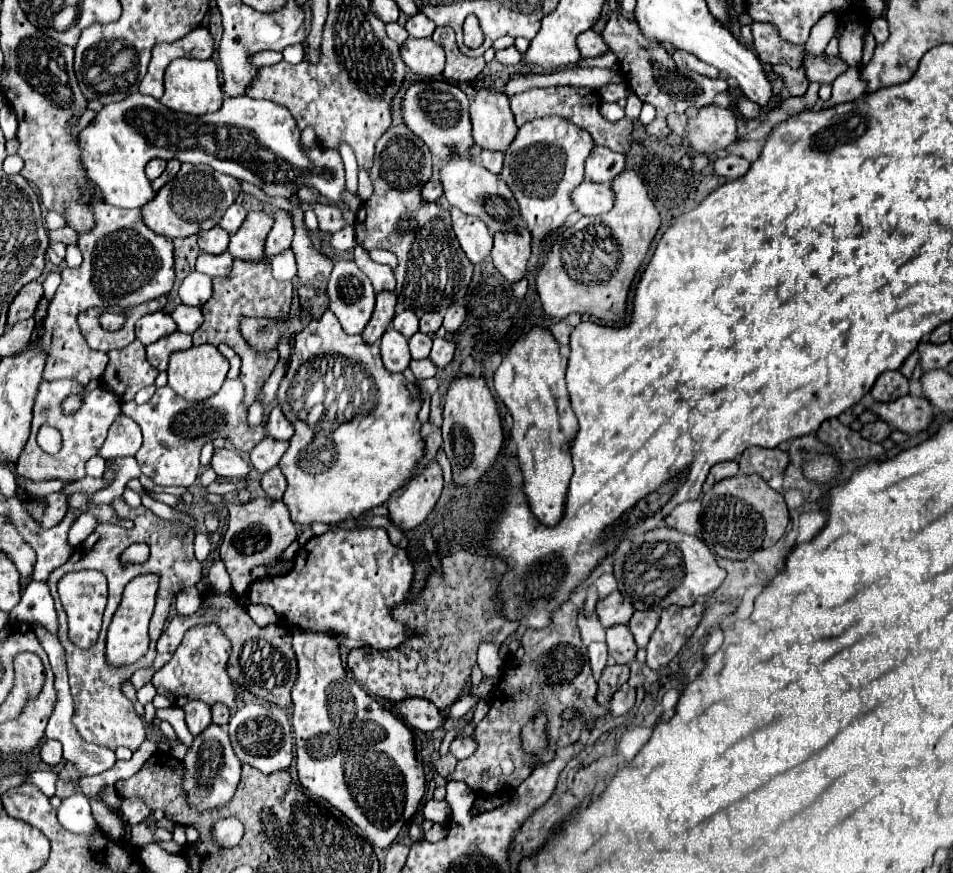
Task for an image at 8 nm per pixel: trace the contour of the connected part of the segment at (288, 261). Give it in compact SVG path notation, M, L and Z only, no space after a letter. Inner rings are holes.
M284 251L276 257L272 257L270 265L272 265L272 277L276 281L288 281L296 275L296 261L294 261L292 251Z

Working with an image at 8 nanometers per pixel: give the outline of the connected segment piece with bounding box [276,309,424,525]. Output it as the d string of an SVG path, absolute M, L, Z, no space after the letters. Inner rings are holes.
M326 309L322 317L312 319L308 323L308 327L304 327L296 335L292 355L290 355L290 361L288 361L288 369L286 369L286 375L282 377L276 399L278 399L280 409L286 413L286 417L290 419L290 423L294 427L290 447L284 453L278 467L282 469L284 477L288 479L288 487L286 487L286 493L284 493L284 503L290 509L292 521L298 523L298 525L356 519L364 511L382 505L392 495L392 491L402 487L404 481L408 481L412 477L412 473L416 469L416 463L422 457L424 441L420 437L420 423L418 423L418 411L420 411L422 399L420 399L418 387L414 383L406 381L406 377L402 373L390 373L388 369L384 369L382 359L380 359L378 343L368 345L368 343L364 343L364 339L360 335L344 333L344 329L340 329L340 323L336 321L336 315L330 309ZM332 353L344 355L344 357L359 363L368 375L374 377L376 391L374 391L374 395L368 395L370 401L364 401L364 395L362 395L360 405L350 403L350 405L346 405L344 411L338 411L338 407L328 407L320 413L320 417L310 419L310 415L308 415L310 411L304 409L304 395L290 395L292 381L294 381L294 375L296 375L298 367L304 361L308 361L314 355L332 355Z

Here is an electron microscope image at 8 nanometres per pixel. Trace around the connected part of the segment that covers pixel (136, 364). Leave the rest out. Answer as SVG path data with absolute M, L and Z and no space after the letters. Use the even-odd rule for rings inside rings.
M134 339L132 345L126 345L124 349L110 351L108 357L110 361L100 383L104 389L112 391L120 403L132 401L136 391L152 385L158 375L158 371L146 361L144 345L138 339Z

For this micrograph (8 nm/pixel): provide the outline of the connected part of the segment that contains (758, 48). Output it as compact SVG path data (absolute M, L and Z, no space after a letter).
M752 23L752 37L754 37L754 51L762 63L768 65L784 63L790 67L800 67L802 47L780 39L772 25Z

